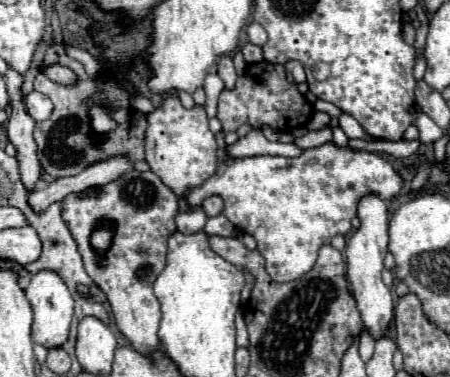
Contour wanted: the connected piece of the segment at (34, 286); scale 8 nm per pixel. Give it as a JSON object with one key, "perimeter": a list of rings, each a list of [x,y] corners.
{"perimeter":[[[39,271],[31,277],[31,283],[25,289],[25,295],[33,309],[33,329],[31,329],[33,343],[43,345],[47,349],[61,347],[67,341],[69,325],[73,319],[73,297],[71,297],[65,281],[55,271]]]}

